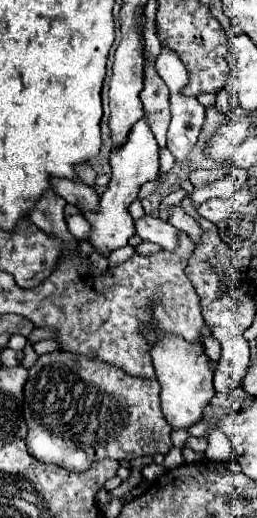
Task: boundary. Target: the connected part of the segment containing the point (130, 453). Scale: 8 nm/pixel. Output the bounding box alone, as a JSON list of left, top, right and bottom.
[24,349,172,471]

